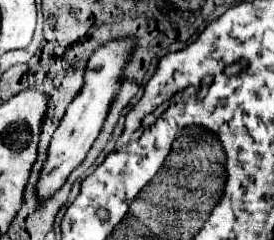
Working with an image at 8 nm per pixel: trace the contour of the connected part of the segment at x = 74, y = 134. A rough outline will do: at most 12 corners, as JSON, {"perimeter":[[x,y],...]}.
{"perimeter":[[134,41],[104,43],[62,117],[36,199],[66,183],[96,141]]}

